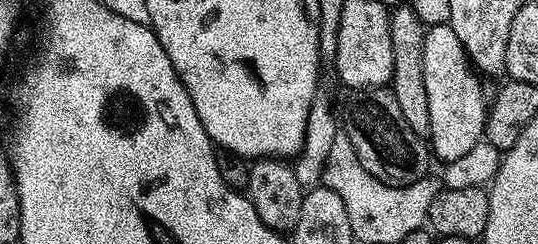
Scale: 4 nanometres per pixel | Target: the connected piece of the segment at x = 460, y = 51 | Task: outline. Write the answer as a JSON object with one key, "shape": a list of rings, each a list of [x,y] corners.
{"shape":[[[447,23],[444,25],[432,25],[427,28],[424,39],[424,88],[428,90],[428,115],[432,119],[430,124],[429,148],[433,156],[445,163],[452,159],[460,159],[476,143],[483,140],[486,132],[486,111],[488,103],[481,94],[481,80],[466,56],[460,39],[456,39],[456,31]]]}

